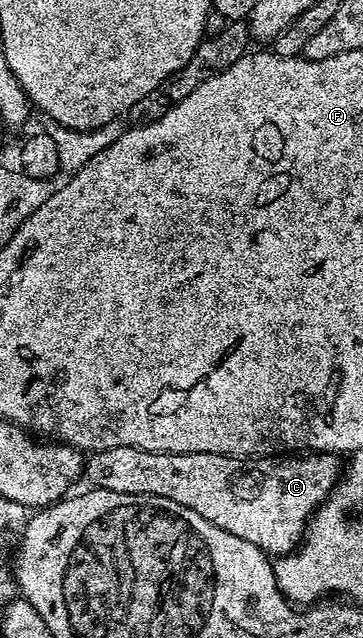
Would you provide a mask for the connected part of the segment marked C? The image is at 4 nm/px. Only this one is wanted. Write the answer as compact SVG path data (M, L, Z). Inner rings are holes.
M123 446L95 451L86 462L86 478L95 489L138 496L162 496L198 512L202 520L210 520L222 532L250 540L269 556L288 556L304 542L313 521L312 513L329 501L342 477L341 459L334 454L308 452L303 456L269 456L267 458L231 458L225 454L155 454L137 446Z

